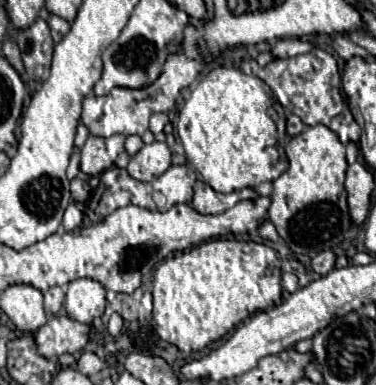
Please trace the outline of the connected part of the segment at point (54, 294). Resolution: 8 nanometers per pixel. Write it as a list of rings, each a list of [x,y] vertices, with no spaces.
[[[50,287],[44,291],[44,309],[48,315],[56,315],[64,305],[64,291],[62,287]]]

